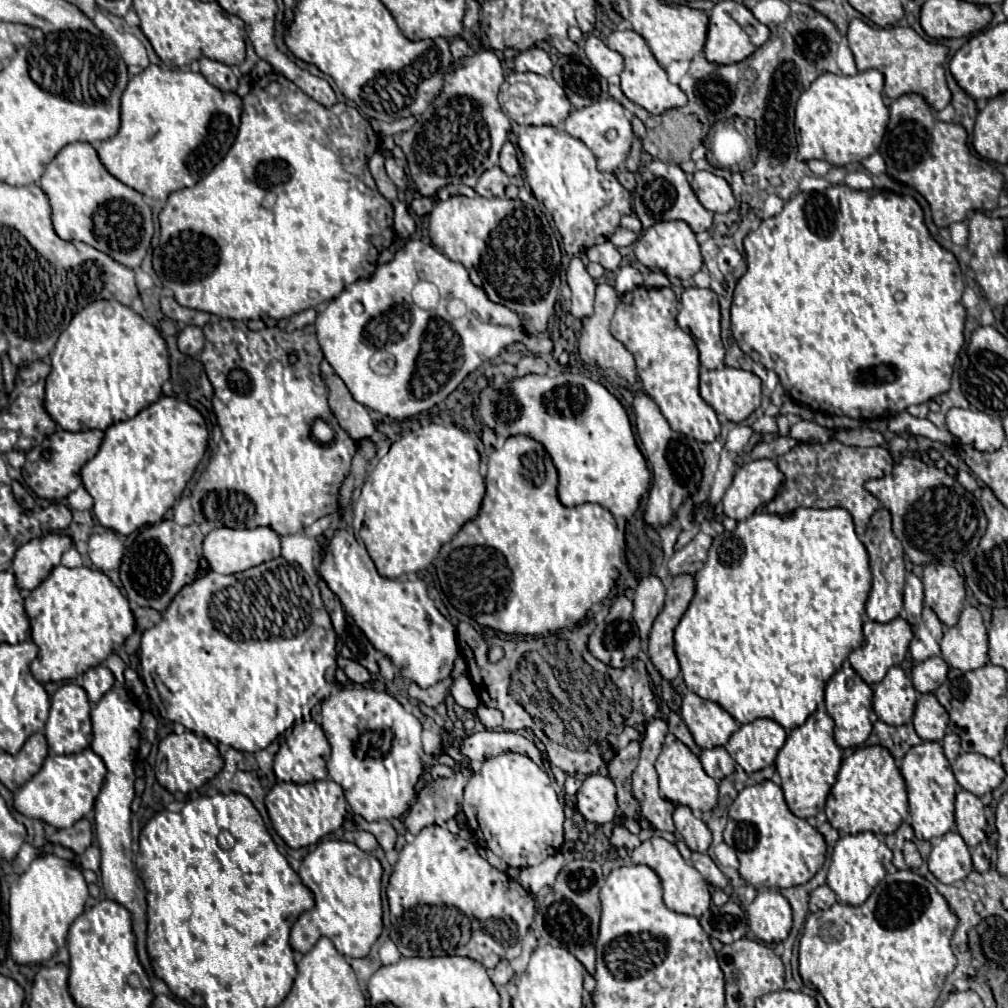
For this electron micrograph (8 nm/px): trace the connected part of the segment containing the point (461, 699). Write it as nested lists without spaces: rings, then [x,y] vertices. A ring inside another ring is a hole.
[[[467,673],[462,675],[458,681],[454,681],[450,693],[452,693],[454,701],[456,701],[460,707],[468,709],[468,711],[474,711],[474,709],[480,705],[480,699],[478,699],[478,695],[476,695],[474,689],[472,689],[472,681]]]

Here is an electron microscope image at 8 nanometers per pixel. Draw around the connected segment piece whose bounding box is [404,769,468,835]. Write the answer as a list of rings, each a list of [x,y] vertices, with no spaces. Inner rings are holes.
[[[458,769],[450,779],[446,779],[446,791],[442,789],[442,783],[426,785],[406,813],[404,819],[406,831],[416,835],[420,829],[428,825],[446,827],[446,822],[458,813],[466,781],[468,781],[466,771]]]

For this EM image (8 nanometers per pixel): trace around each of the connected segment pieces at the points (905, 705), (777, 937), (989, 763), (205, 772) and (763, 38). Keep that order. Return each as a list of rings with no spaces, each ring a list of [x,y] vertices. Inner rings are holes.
[[[892,667],[886,677],[878,685],[874,685],[874,713],[888,725],[908,723],[914,713],[914,703],[916,689],[900,667]]]
[[[760,891],[746,907],[746,913],[748,925],[758,941],[776,945],[784,941],[792,929],[792,909],[780,893]]]
[[[960,753],[952,763],[952,771],[960,787],[976,797],[992,793],[1006,775],[996,761],[978,753]]]
[[[190,731],[176,735],[170,733],[168,737],[164,737],[160,741],[160,753],[166,757],[168,761],[168,789],[170,791],[182,791],[182,793],[190,793],[198,787],[202,787],[206,781],[210,781],[222,767],[224,767],[224,759],[220,757],[216,745],[212,745],[206,737],[198,737]]]
[[[720,1],[714,5],[710,13],[704,55],[714,65],[734,65],[748,59],[758,47],[762,47],[768,41],[768,37],[770,37],[770,29],[758,23],[758,19],[754,19],[754,15],[742,3]]]

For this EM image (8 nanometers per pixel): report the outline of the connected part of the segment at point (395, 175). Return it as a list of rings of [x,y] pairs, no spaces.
[[[388,157],[384,165],[386,165],[386,173],[388,173],[388,177],[394,181],[394,185],[396,185],[398,189],[406,189],[406,185],[408,185],[408,177],[406,177],[404,169],[402,169],[392,157]]]

